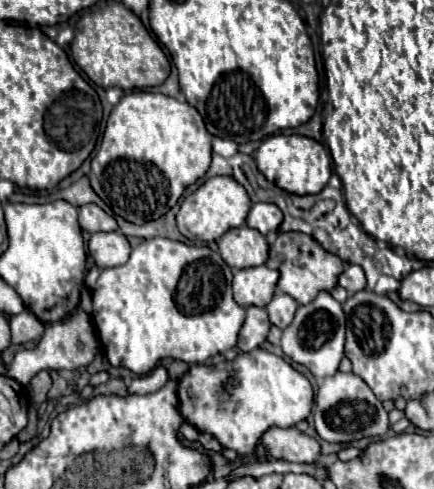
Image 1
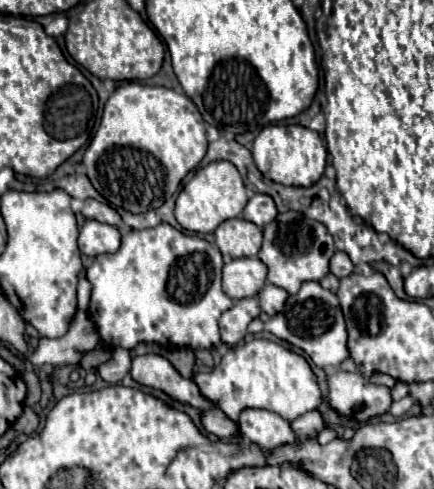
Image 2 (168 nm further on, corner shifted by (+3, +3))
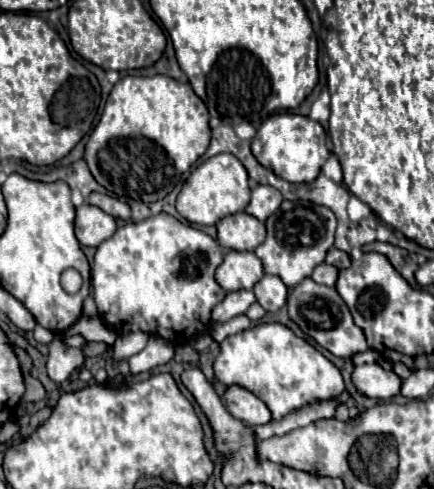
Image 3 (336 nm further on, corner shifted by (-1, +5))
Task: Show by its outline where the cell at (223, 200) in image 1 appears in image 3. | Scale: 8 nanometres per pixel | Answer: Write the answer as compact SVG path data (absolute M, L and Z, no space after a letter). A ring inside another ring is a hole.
M218 153L198 165L184 181L176 199L178 213L196 225L216 225L222 217L244 211L250 201L248 173L232 153Z

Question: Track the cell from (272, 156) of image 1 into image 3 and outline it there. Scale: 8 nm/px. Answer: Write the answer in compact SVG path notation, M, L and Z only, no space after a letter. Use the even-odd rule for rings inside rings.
M274 113L270 115L258 129L252 139L252 153L258 163L278 177L290 183L310 183L318 177L324 161L328 159L330 151L326 145L326 131L318 121L312 121L304 115L292 113Z

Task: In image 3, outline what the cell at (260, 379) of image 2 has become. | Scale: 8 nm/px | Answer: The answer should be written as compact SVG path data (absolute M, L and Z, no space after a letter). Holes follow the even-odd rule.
M260 323L226 337L220 343L220 353L212 367L220 383L242 385L260 397L268 405L274 421L304 405L336 399L344 391L344 379L338 367L282 323Z

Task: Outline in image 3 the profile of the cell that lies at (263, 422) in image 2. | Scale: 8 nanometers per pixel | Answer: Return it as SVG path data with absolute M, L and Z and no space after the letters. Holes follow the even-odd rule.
M228 385L224 389L222 401L224 401L226 409L230 411L230 415L234 415L236 419L242 419L244 423L248 423L252 427L272 421L268 407L254 393L250 393L244 387Z

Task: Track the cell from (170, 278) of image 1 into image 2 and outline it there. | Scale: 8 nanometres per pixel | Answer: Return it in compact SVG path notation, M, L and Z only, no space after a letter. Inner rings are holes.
M162 223L152 229L130 231L122 237L122 245L114 255L98 255L88 269L92 283L90 317L98 327L106 347L122 347L132 351L138 343L158 343L172 347L188 347L192 351L218 347L220 327L218 315L234 307L234 301L222 291L222 253L202 237L188 237L182 231Z

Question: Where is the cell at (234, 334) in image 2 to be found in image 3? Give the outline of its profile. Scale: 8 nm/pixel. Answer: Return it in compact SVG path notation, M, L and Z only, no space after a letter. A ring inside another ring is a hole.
M232 291L212 309L212 321L218 323L218 321L228 321L236 315L242 315L254 301L256 297L252 291Z

